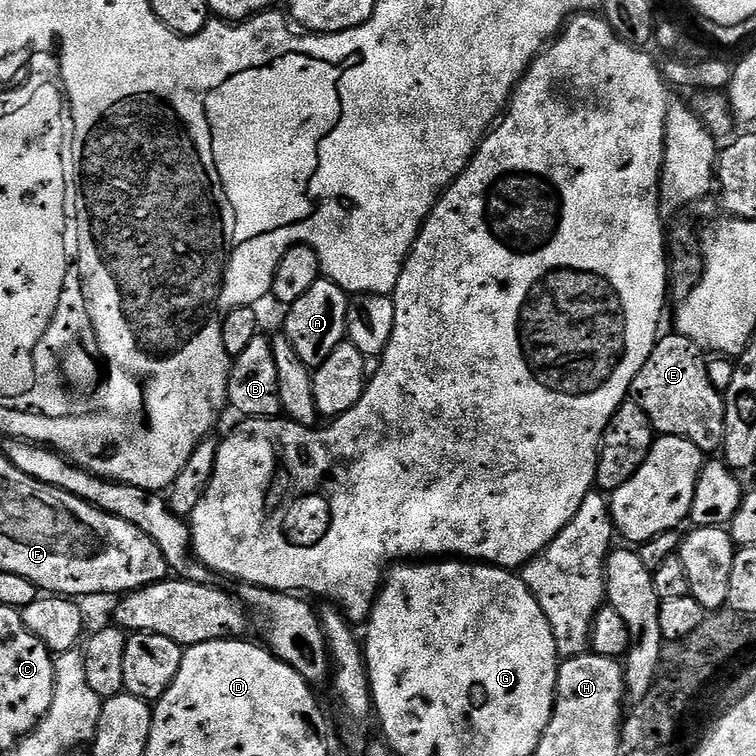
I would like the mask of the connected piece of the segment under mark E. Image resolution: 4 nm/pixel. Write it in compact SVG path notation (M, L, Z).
M664 334L657 339L646 366L642 366L642 370L638 370L634 378L630 393L631 399L638 406L642 406L646 418L650 418L653 433L660 436L686 438L686 442L694 442L694 446L698 446L700 452L715 453L712 451L715 448L717 451L724 440L724 397L721 389L712 385L708 377L705 349L698 347L690 338L679 334L671 335Z

